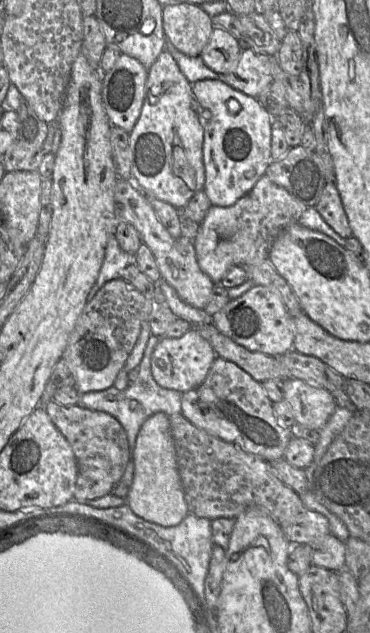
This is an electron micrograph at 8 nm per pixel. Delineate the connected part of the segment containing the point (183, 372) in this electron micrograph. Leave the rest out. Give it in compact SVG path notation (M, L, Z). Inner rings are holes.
M191 328L180 337L159 339L151 355L151 374L159 386L185 393L203 383L216 357L211 344Z

